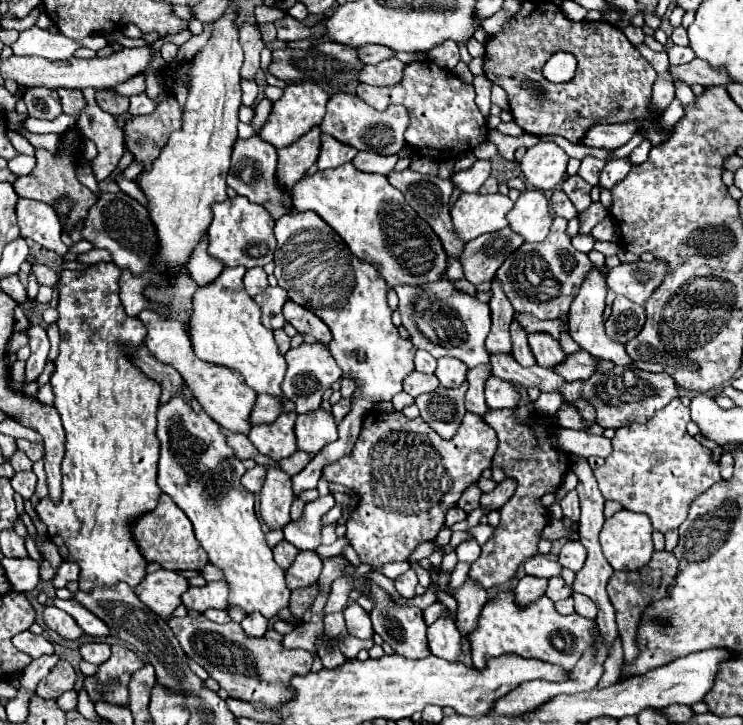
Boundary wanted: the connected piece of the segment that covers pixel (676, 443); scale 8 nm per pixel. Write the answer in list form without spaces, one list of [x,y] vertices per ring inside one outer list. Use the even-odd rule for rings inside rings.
[[[680,398],[672,400],[646,424],[616,430],[612,438],[614,452],[606,458],[604,466],[594,470],[598,488],[606,500],[618,500],[628,510],[646,514],[658,532],[678,528],[688,516],[692,500],[720,480],[712,452],[686,432],[688,422],[690,408],[686,408]]]

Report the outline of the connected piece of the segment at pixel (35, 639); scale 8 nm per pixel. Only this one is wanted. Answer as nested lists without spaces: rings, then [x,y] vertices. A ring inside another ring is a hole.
[[[28,630],[16,634],[12,642],[14,642],[14,646],[16,646],[20,652],[28,654],[30,658],[40,658],[40,656],[44,656],[44,654],[54,654],[52,644],[50,644],[44,636],[36,636],[36,634],[28,632]]]

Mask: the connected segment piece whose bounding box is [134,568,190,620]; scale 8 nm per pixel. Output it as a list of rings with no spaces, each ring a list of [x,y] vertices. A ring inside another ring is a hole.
[[[160,568],[152,574],[146,574],[144,582],[138,588],[134,588],[134,592],[152,612],[168,620],[170,614],[180,606],[180,596],[188,588],[190,584],[184,576]]]

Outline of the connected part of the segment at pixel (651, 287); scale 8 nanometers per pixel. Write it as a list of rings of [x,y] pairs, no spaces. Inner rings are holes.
[[[664,260],[620,264],[608,272],[606,284],[612,292],[626,296],[634,304],[644,304],[652,292],[662,284],[668,274],[668,264]]]

